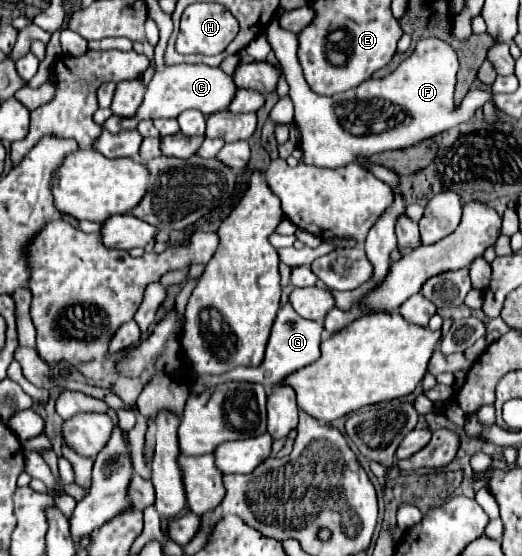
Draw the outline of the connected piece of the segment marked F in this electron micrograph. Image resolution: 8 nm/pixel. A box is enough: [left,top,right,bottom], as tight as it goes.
[265,19,491,169]

